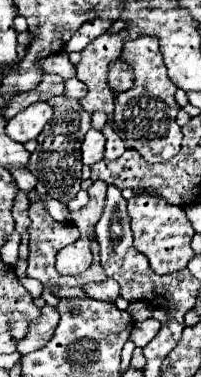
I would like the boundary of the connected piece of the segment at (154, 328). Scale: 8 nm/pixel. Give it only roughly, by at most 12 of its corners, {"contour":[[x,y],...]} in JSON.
{"contour":[[160,321],[136,323],[130,341],[144,347],[156,337]]}

